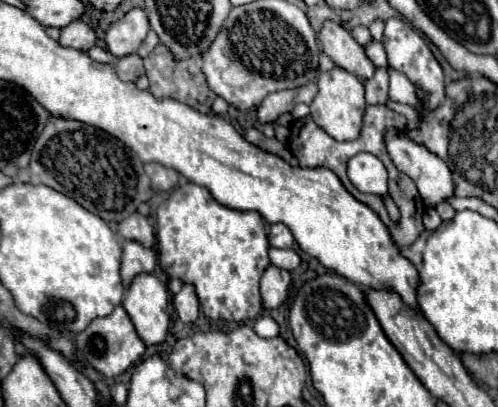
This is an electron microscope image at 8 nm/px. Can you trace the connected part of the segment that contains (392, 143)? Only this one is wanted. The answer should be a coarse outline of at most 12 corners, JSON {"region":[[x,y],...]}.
{"region":[[386,129],[396,169],[428,207],[454,195],[452,171],[404,131]]}

